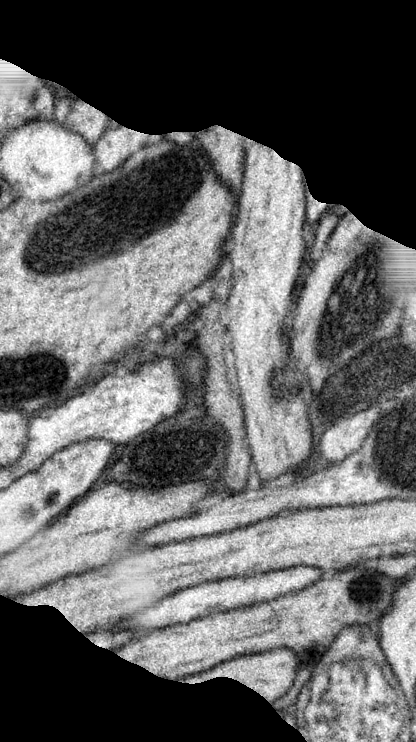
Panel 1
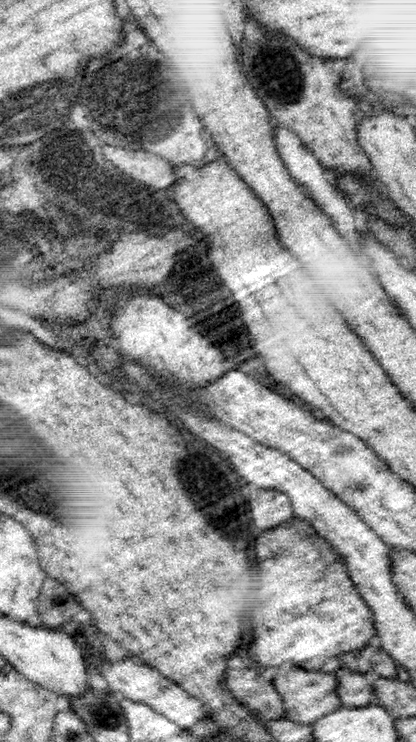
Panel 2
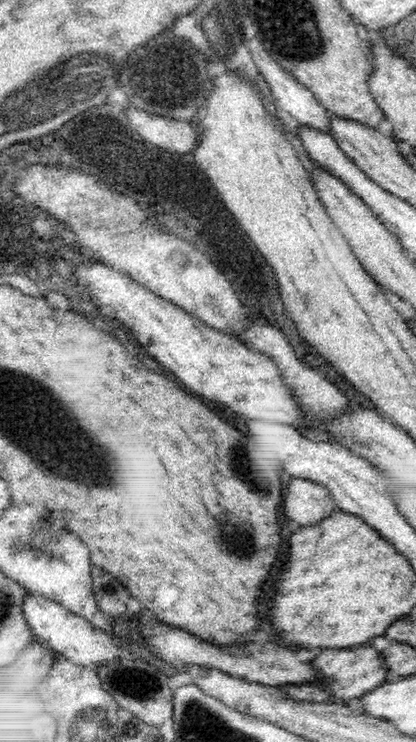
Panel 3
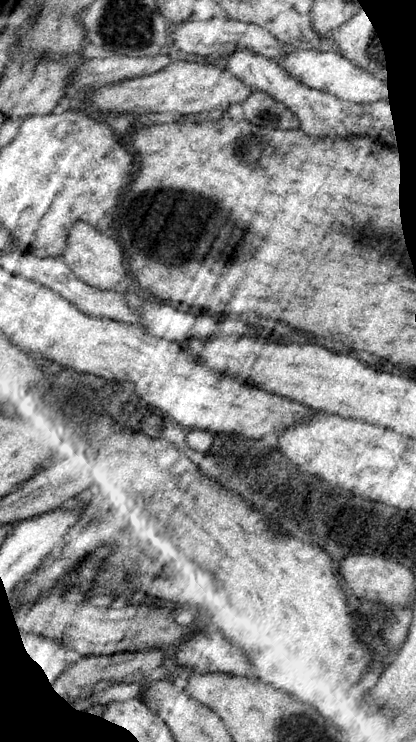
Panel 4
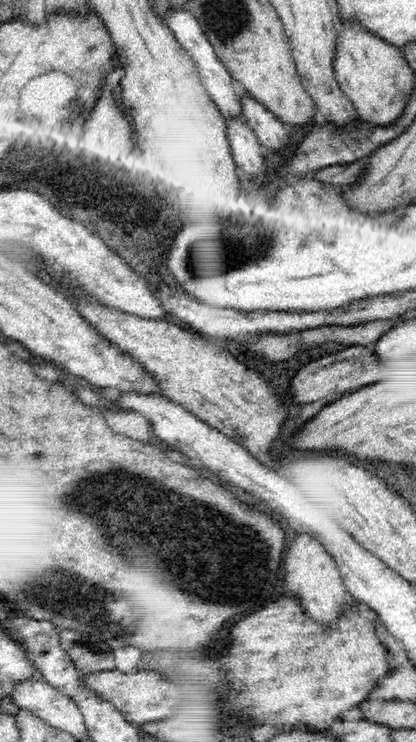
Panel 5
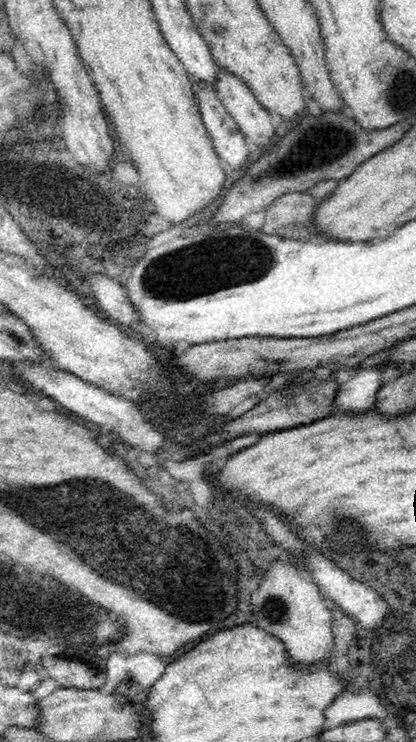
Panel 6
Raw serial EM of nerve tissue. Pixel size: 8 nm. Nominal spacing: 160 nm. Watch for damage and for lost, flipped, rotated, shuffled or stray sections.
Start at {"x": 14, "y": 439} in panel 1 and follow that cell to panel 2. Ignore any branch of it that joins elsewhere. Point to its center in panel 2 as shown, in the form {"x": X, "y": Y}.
{"x": 269, "y": 508}

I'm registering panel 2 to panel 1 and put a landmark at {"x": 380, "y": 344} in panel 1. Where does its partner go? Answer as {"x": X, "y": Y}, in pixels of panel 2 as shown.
{"x": 57, "y": 170}

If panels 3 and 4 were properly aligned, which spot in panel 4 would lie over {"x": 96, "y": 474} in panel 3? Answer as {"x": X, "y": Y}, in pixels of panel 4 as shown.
{"x": 314, "y": 222}

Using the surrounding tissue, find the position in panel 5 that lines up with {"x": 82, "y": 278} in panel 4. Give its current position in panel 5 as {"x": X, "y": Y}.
{"x": 330, "y": 536}

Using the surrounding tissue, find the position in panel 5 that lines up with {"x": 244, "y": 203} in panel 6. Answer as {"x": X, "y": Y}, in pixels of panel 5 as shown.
{"x": 239, "y": 189}

